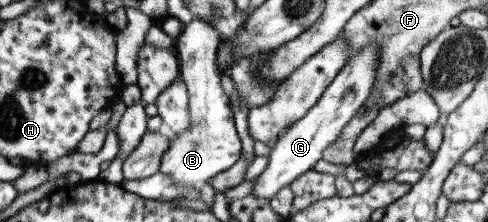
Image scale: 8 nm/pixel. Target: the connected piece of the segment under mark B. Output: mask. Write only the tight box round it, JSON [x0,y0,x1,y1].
[160,16,242,205]

